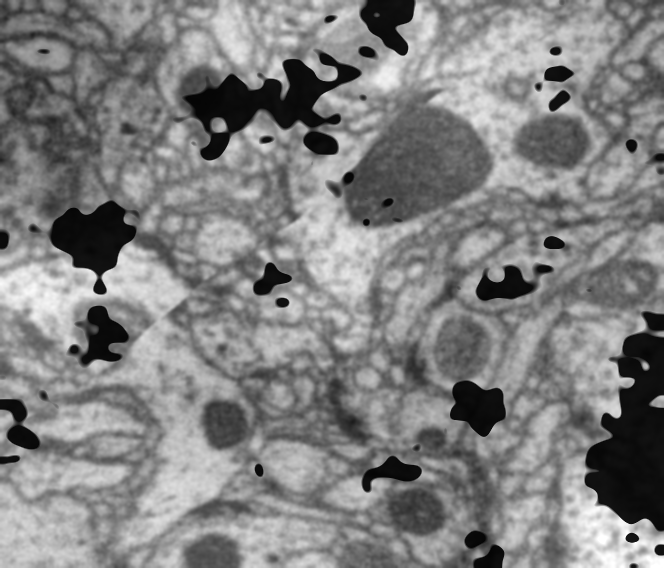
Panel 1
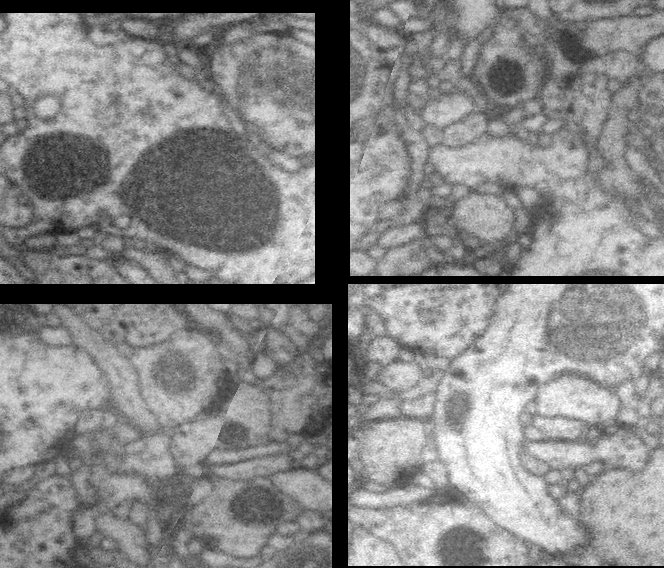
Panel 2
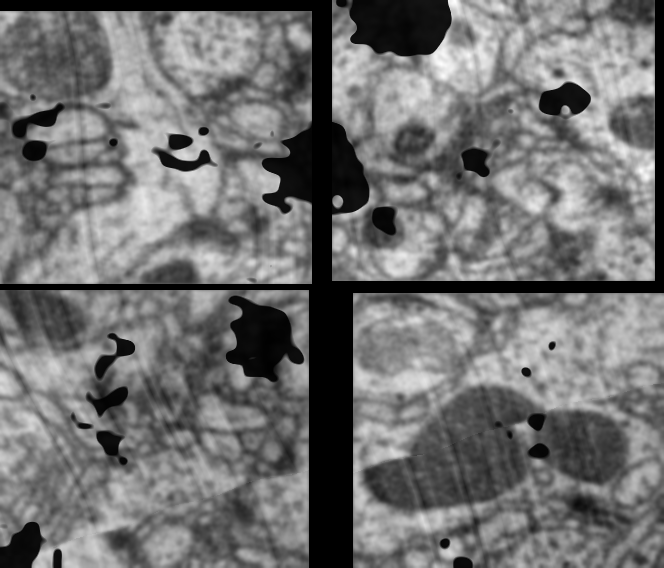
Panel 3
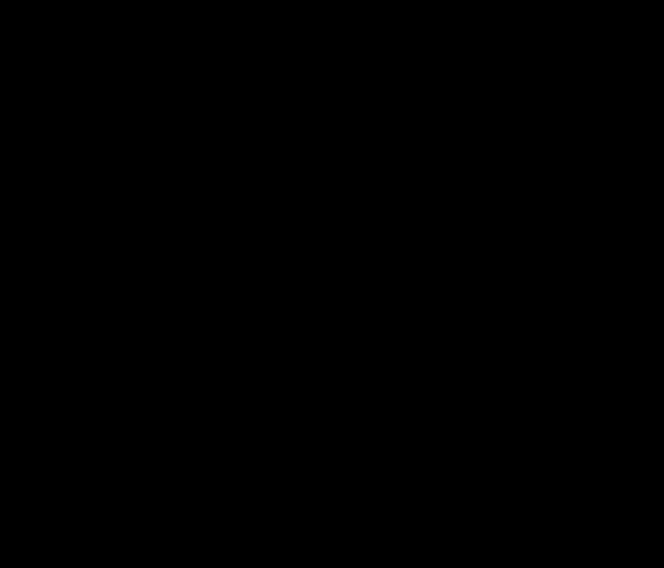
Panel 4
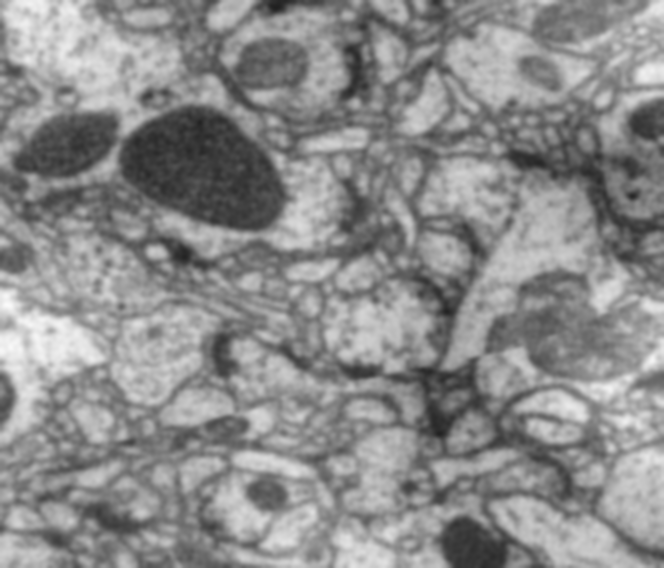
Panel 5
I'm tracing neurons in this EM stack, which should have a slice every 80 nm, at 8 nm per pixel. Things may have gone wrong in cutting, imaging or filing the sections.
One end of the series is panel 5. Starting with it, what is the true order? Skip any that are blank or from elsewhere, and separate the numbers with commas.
5, 3, 2, 1

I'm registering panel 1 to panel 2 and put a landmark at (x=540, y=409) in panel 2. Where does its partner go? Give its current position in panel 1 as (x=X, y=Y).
(x=139, y=426)

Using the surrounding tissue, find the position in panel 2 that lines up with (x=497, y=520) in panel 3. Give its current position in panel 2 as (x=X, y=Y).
(x=151, y=256)

